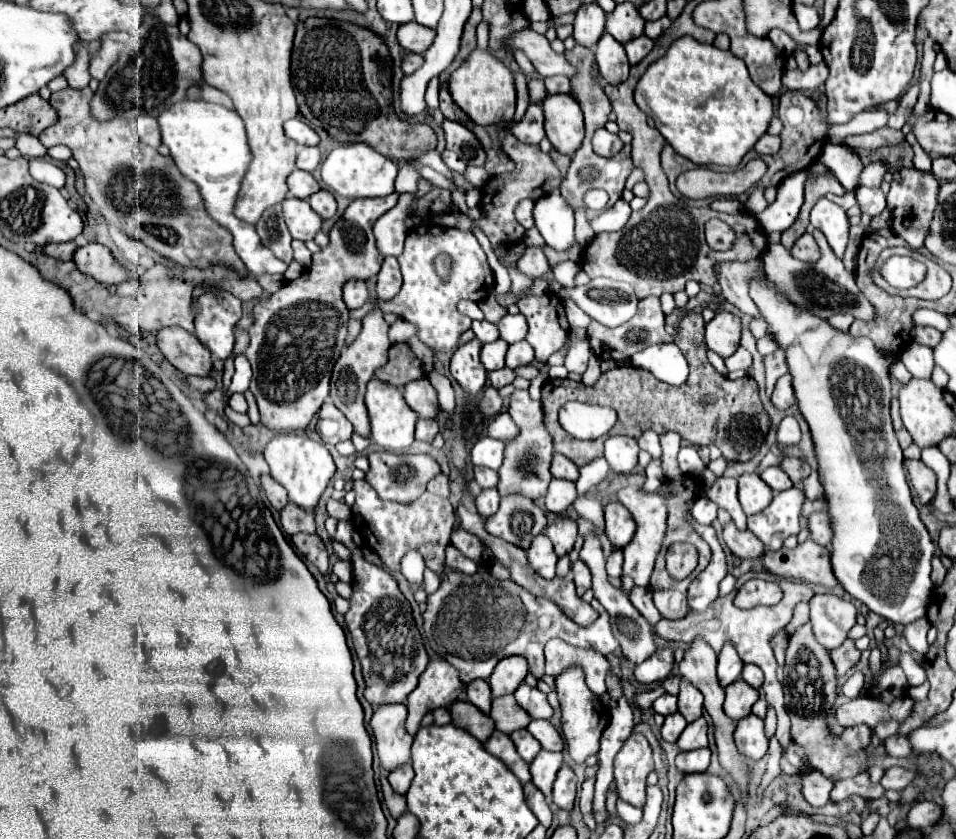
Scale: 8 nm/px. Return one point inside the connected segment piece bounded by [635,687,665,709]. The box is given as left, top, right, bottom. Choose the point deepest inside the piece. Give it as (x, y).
(644, 700)

